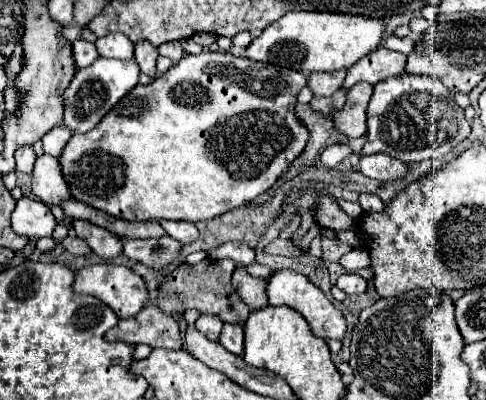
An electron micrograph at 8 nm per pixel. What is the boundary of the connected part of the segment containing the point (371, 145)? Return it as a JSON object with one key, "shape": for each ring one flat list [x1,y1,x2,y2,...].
{"shape":[[398,75,376,83,366,119,368,141,362,147,362,153,386,153,404,163,444,159,444,155,470,135,464,109,454,103,450,91,440,81,428,79,426,75]]}

